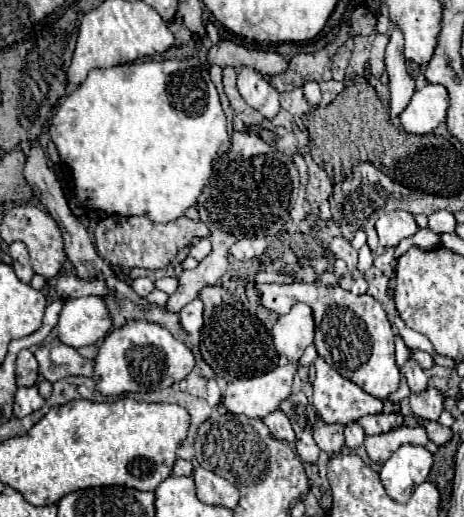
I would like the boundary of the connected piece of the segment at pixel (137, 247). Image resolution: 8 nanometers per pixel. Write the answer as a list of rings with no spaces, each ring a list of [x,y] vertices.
[[[107,217],[101,219],[95,227],[95,241],[99,247],[99,255],[111,263],[121,267],[147,267],[147,269],[165,269],[171,265],[175,255],[191,245],[193,239],[209,237],[209,227],[203,221],[191,221],[187,217],[181,217],[171,223],[153,223],[147,217]]]

